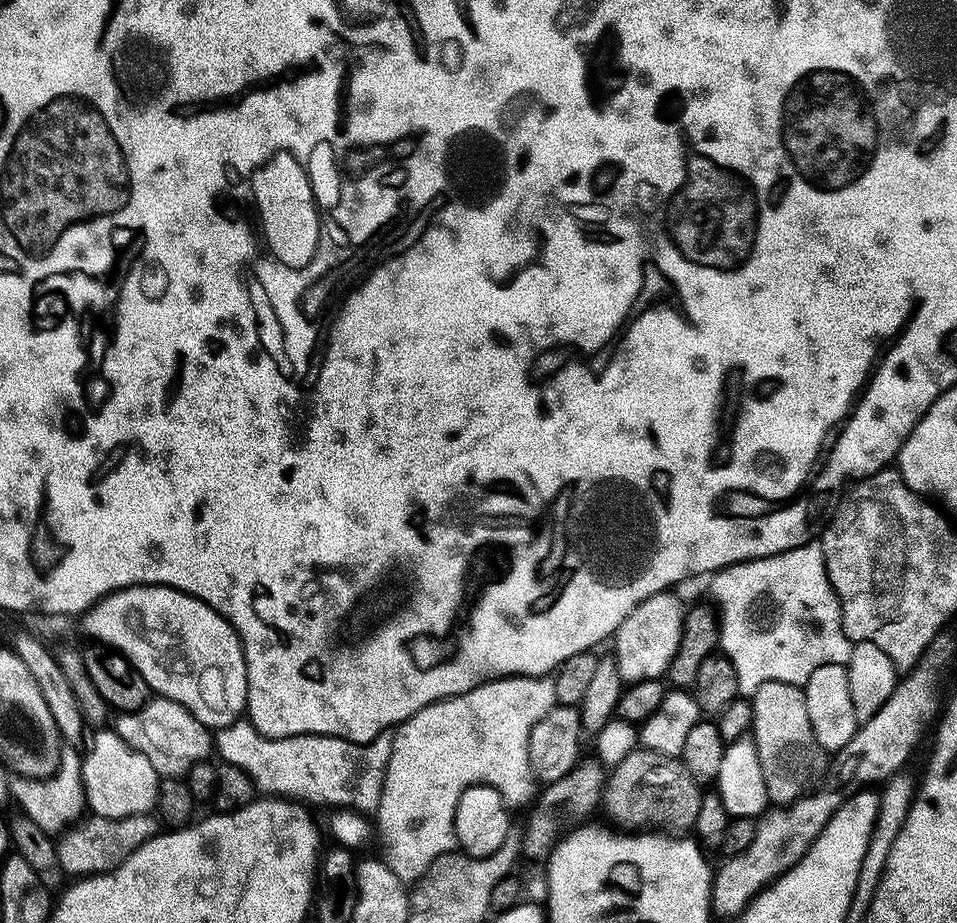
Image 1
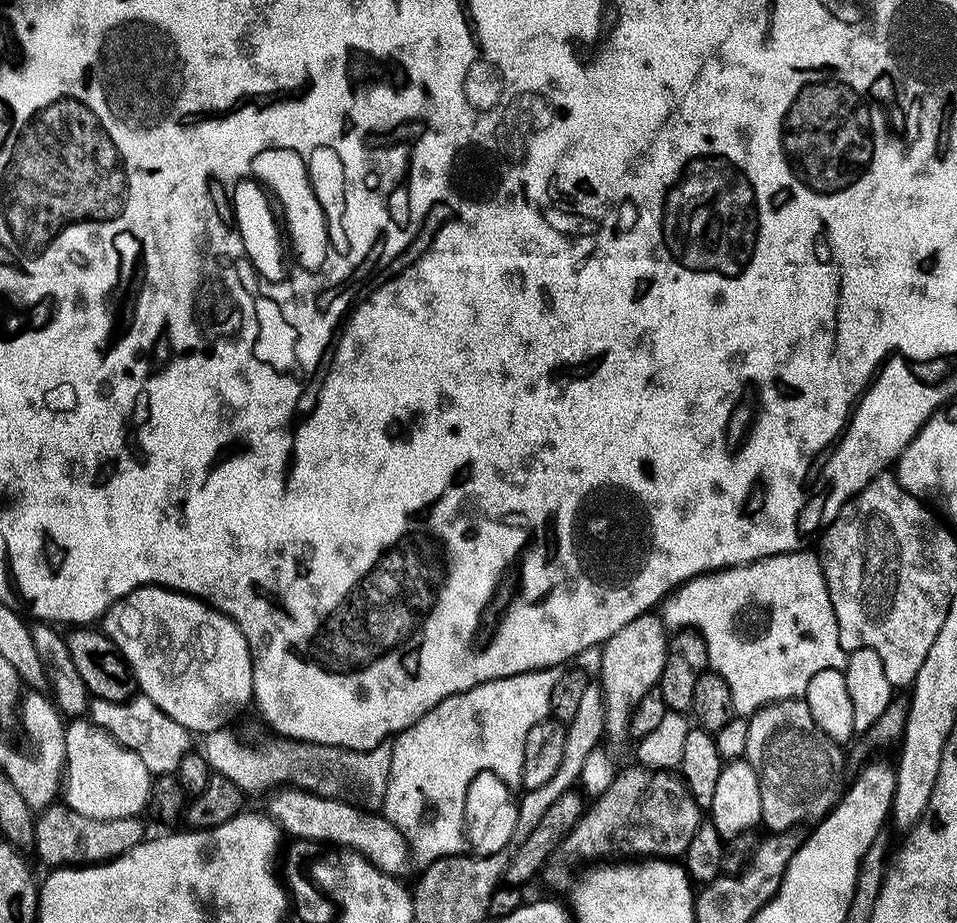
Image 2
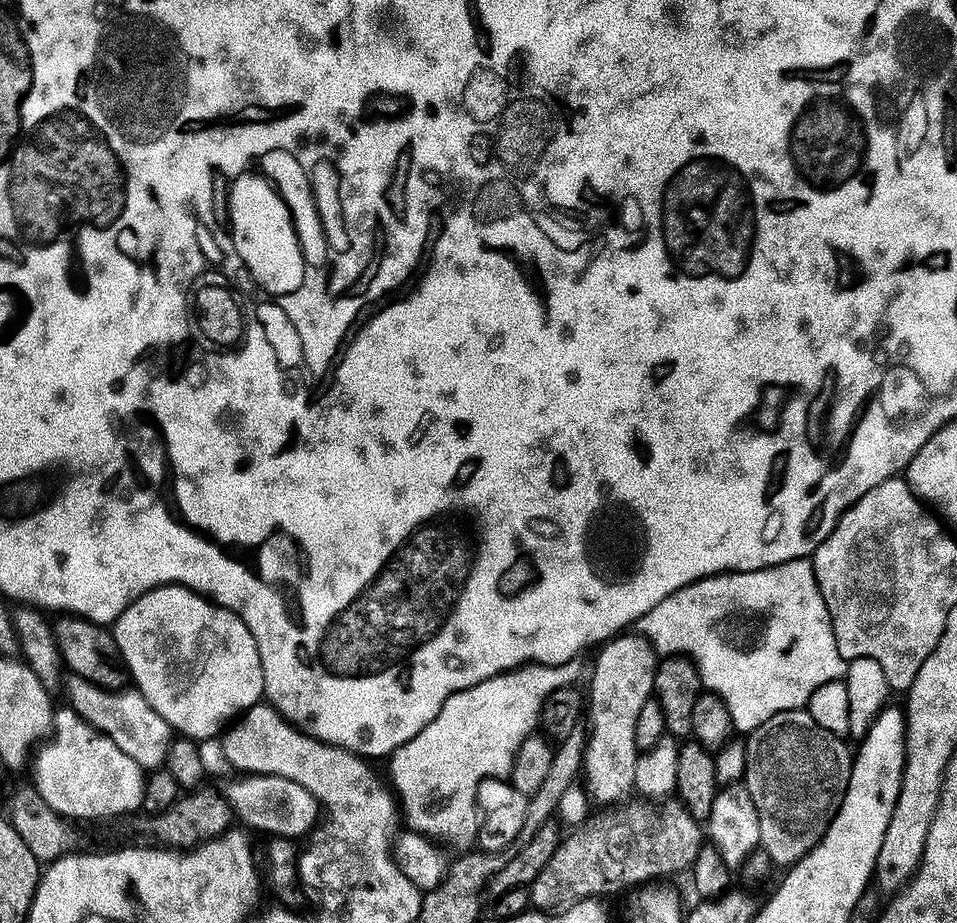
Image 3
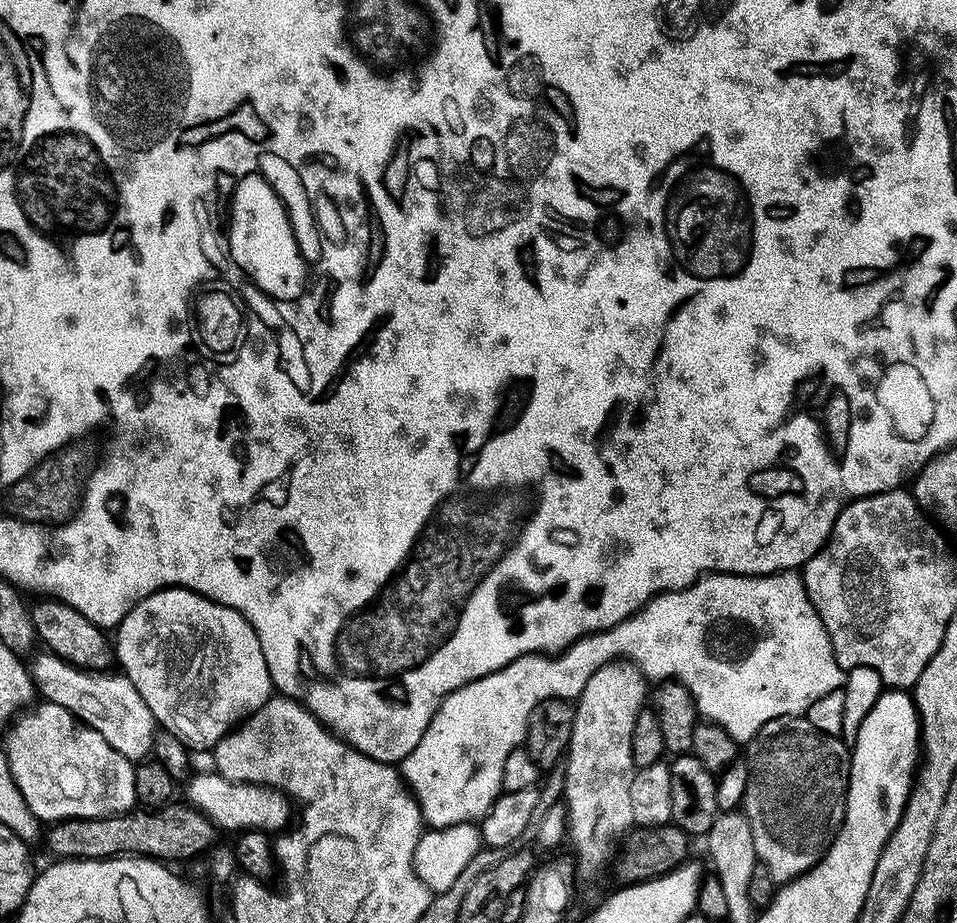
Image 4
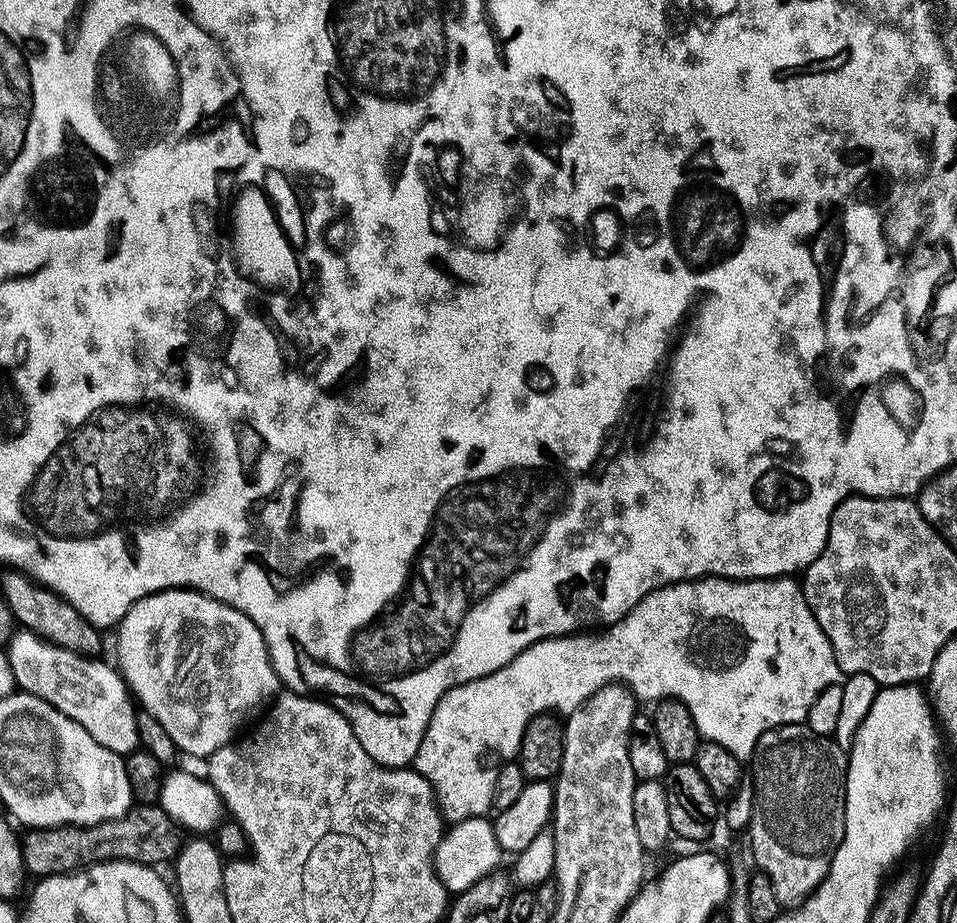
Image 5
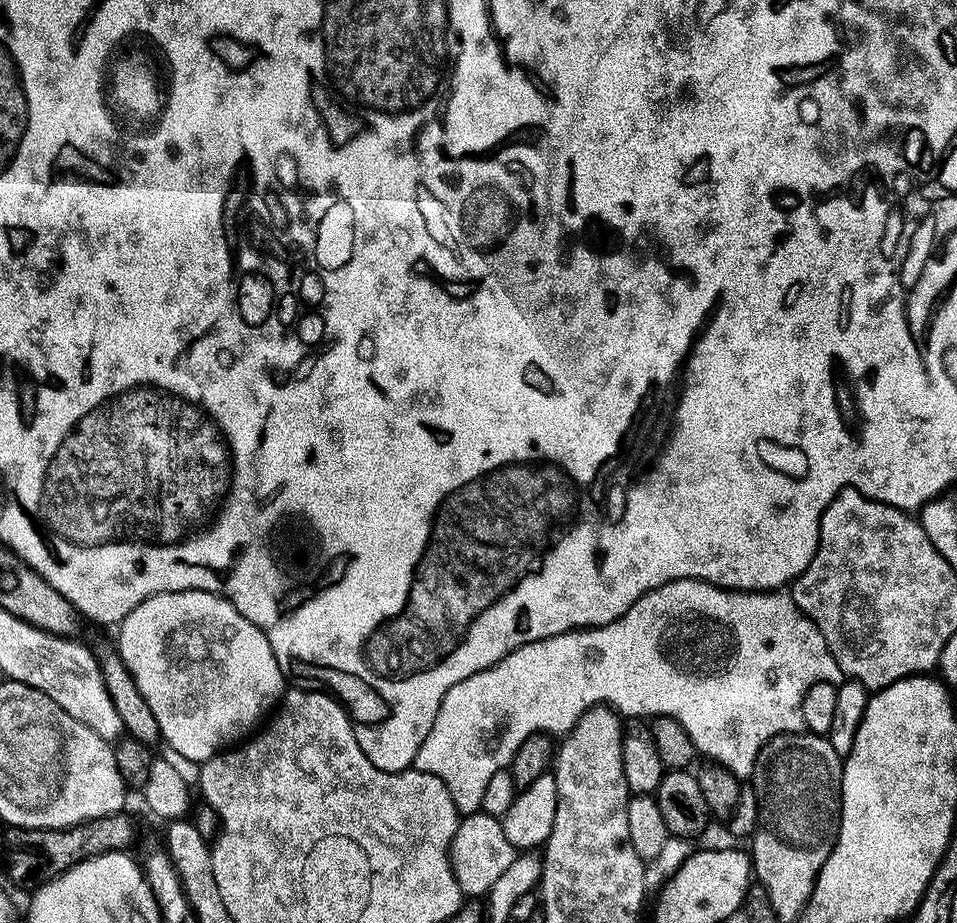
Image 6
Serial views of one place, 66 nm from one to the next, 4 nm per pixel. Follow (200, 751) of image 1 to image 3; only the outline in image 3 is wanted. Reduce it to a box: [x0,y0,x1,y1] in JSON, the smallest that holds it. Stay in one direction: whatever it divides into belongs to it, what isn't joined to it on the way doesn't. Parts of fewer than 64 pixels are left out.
[66,675,174,770]

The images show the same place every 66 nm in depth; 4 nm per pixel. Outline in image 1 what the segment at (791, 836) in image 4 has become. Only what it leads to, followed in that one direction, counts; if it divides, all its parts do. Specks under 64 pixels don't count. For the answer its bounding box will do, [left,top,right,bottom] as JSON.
[750,680,830,806]

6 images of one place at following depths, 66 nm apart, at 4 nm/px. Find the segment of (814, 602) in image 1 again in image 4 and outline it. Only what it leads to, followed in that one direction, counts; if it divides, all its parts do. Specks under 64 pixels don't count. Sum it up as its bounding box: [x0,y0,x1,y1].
[614,570,846,746]

